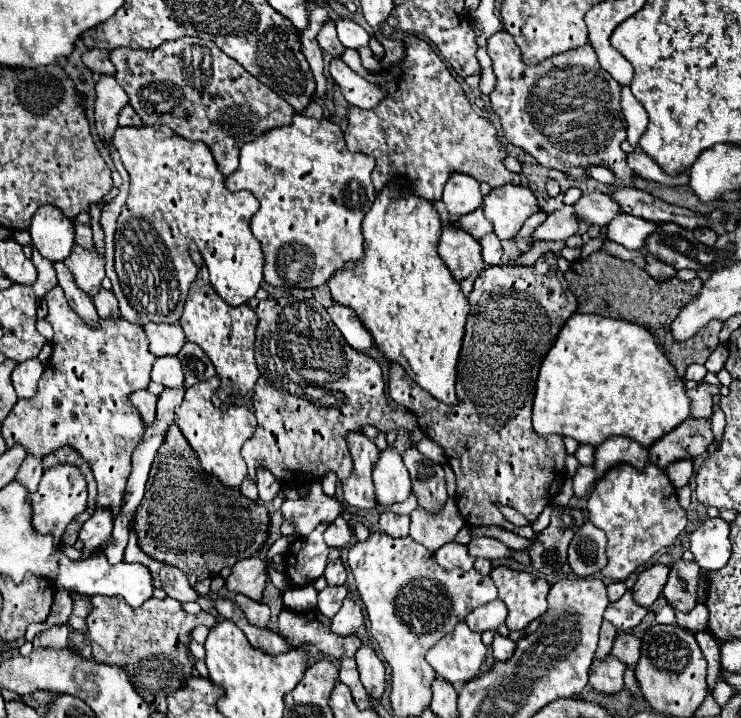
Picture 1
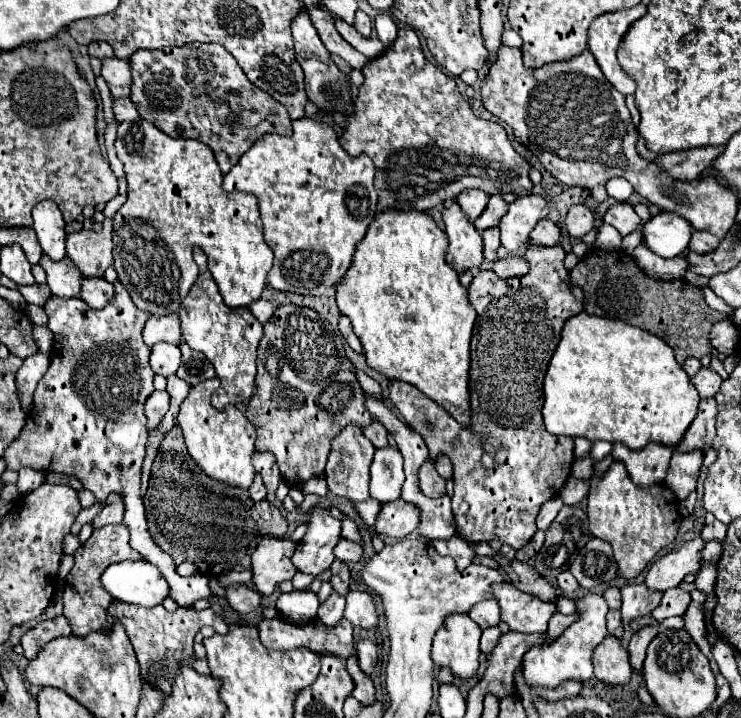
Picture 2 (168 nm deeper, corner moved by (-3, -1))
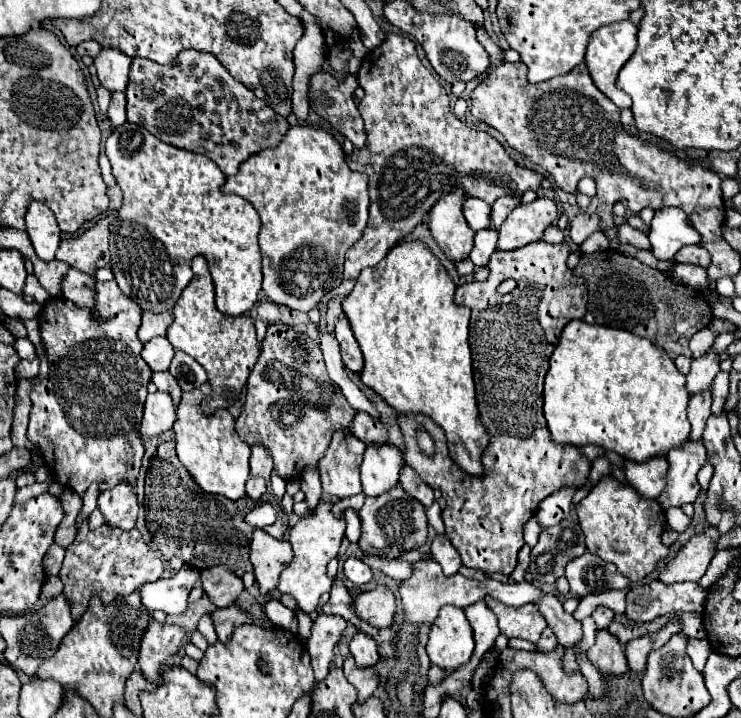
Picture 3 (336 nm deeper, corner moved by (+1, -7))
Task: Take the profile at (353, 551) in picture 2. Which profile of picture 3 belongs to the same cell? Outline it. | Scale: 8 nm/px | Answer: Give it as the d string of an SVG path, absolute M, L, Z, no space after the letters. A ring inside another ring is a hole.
M349 557L343 563L343 573L355 585L365 585L365 583L369 583L373 579L373 573L371 573L369 565L365 565L361 559L355 559L355 557Z

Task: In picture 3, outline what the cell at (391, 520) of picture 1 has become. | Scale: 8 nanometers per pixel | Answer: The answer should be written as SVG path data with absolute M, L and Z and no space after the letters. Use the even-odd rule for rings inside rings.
M399 485L391 487L385 495L367 497L365 505L359 509L361 519L361 539L359 547L365 555L379 555L383 559L397 559L405 551L419 549L427 539L427 517L425 507L407 495Z

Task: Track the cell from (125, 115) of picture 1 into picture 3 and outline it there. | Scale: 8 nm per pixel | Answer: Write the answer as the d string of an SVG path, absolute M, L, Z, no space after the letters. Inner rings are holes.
M113 91L111 93L111 103L109 103L107 115L109 115L109 119L115 127L125 123L125 93L123 91Z

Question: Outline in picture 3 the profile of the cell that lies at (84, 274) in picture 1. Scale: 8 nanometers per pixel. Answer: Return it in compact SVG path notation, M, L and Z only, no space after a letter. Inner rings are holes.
M109 213L79 237L63 239L55 257L87 275L95 275L97 269L109 267L109 223L113 219L113 213Z

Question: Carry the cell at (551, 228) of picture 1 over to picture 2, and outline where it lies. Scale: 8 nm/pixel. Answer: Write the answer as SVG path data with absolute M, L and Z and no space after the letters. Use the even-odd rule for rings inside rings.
M573 205L565 217L565 227L571 237L583 237L593 229L593 213L585 205Z

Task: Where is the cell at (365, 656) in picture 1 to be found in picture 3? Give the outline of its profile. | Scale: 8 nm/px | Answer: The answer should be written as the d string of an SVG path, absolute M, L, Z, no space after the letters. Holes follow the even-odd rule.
M357 631L353 635L353 639L349 641L349 649L351 649L351 655L355 657L359 667L369 667L369 665L375 665L379 661L375 641L369 635L361 633L361 631Z

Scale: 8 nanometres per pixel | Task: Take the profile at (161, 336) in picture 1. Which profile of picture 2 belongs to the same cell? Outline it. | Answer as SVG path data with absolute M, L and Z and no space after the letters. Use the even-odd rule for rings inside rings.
M165 315L165 317L149 317L147 325L143 329L145 345L153 347L157 343L173 343L179 345L183 341L183 333L179 327L177 315Z

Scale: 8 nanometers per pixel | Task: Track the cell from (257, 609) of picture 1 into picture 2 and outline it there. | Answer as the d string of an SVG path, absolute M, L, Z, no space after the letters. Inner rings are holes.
M237 585L237 587L227 587L227 601L229 605L239 611L241 615L247 615L255 609L261 607L261 595L249 587L243 587L243 585Z

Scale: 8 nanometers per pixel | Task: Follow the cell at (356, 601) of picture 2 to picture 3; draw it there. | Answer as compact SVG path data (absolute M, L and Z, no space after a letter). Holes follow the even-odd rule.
M377 587L355 597L355 613L375 627L391 627L395 611L395 593L385 587Z

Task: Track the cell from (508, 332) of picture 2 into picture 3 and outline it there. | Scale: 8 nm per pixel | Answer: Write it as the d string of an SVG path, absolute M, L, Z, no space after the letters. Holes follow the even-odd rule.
M545 241L529 243L517 251L495 251L489 259L489 279L483 283L463 283L455 291L455 303L469 307L471 313L471 355L473 355L473 369L475 369L475 387L477 387L477 405L481 413L481 421L489 431L489 445L483 451L483 467L485 475L481 479L471 479L465 475L453 459L449 459L449 451L445 447L445 435L441 435L441 427L429 423L425 415L407 415L399 417L401 431L405 435L405 463L413 467L413 471L433 489L439 489L447 507L443 509L443 523L447 527L447 537L453 547L459 551L463 565L481 569L485 573L503 573L511 575L517 563L517 553L525 545L523 541L523 525L535 515L537 505L547 495L559 491L561 487L579 489L585 485L589 477L591 461L581 455L579 447L569 445L555 445L551 433L547 429L543 417L543 379L549 367L549 357L557 347L559 335L563 327L573 319L583 319L587 307L587 287L583 277L575 277L573 271L567 267L567 257L571 249L567 243L549 245ZM511 275L521 275L521 283L509 293L497 293L497 285ZM425 429L435 441L435 453L431 461L417 445L417 431Z

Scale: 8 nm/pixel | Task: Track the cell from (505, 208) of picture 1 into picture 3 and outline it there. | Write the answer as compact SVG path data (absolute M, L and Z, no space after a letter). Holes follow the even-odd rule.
M539 197L533 203L521 203L499 227L497 249L513 251L543 237L543 231L555 221L557 205L553 199Z

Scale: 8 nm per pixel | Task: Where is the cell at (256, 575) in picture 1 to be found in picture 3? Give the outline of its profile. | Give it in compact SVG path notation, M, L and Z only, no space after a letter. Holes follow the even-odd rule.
M257 529L251 541L251 565L263 595L273 591L279 583L281 571L291 563L293 549L289 541L273 539L265 531Z

